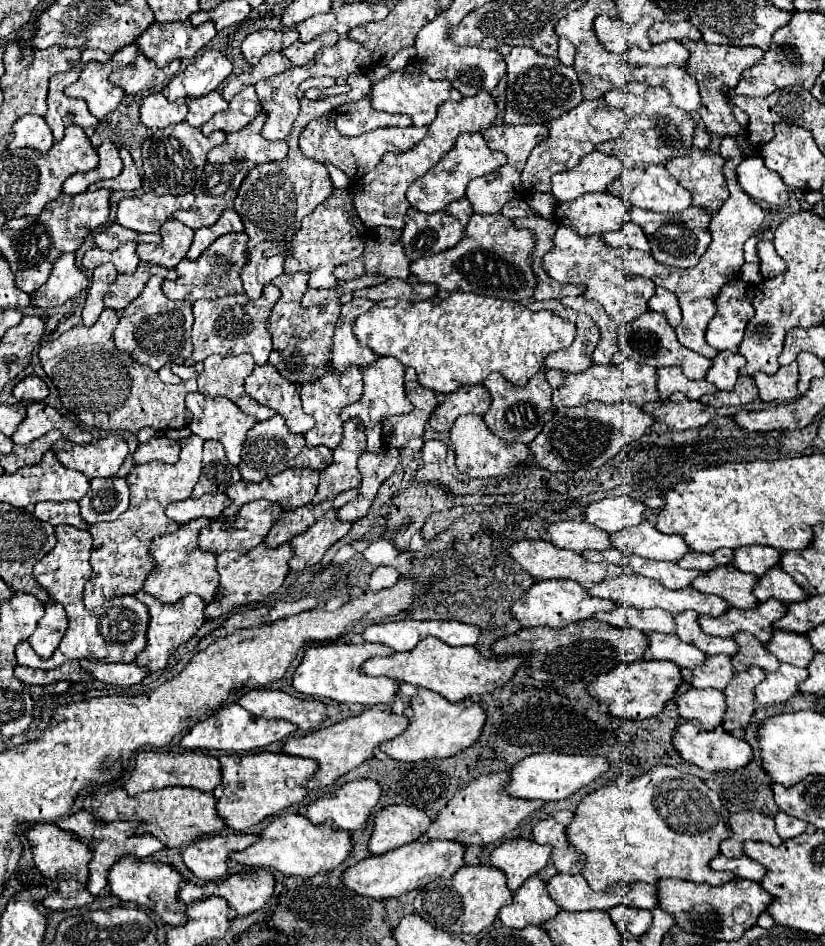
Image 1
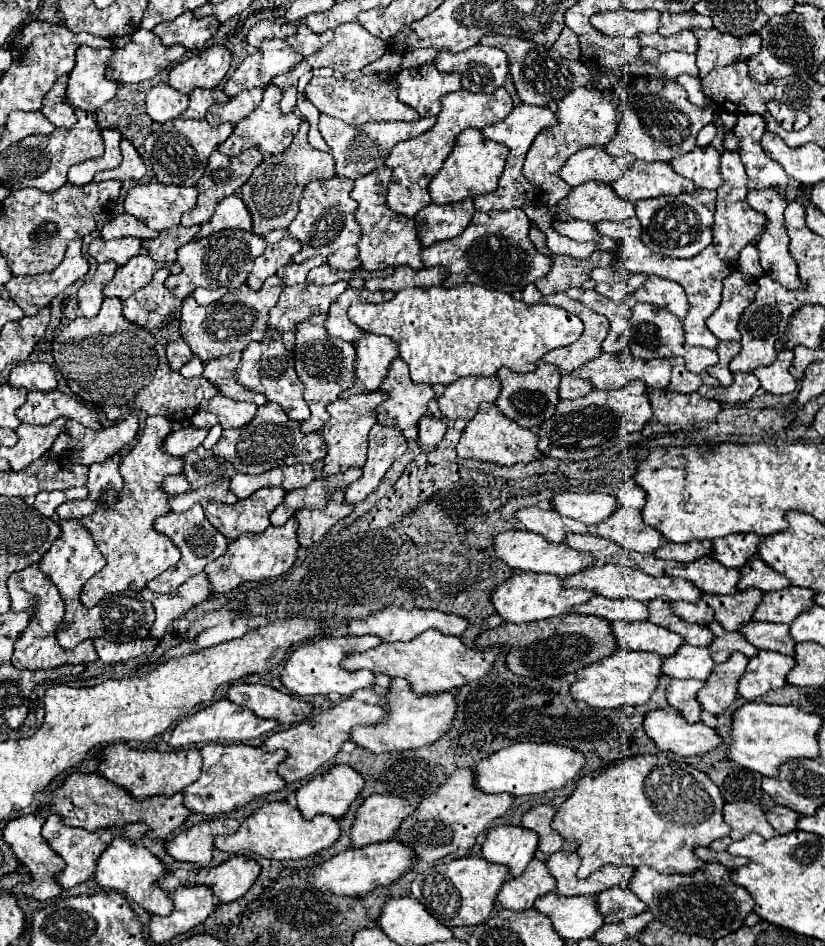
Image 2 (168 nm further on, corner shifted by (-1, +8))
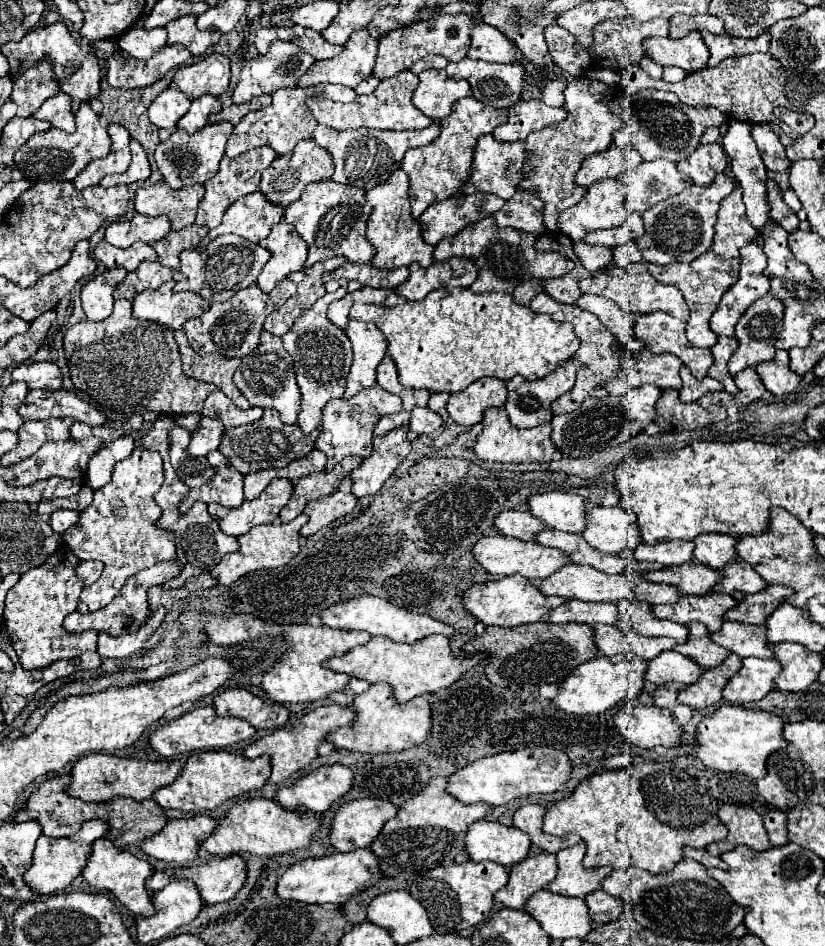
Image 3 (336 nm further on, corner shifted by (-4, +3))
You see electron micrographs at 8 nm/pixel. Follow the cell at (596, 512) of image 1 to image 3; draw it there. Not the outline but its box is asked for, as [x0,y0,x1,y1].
[529,491,587,533]

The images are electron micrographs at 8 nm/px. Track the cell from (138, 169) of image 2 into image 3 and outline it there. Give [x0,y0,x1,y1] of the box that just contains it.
[99,139,151,187]

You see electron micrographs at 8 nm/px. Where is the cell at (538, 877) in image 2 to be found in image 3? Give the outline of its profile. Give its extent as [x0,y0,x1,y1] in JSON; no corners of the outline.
[495,853,557,909]

